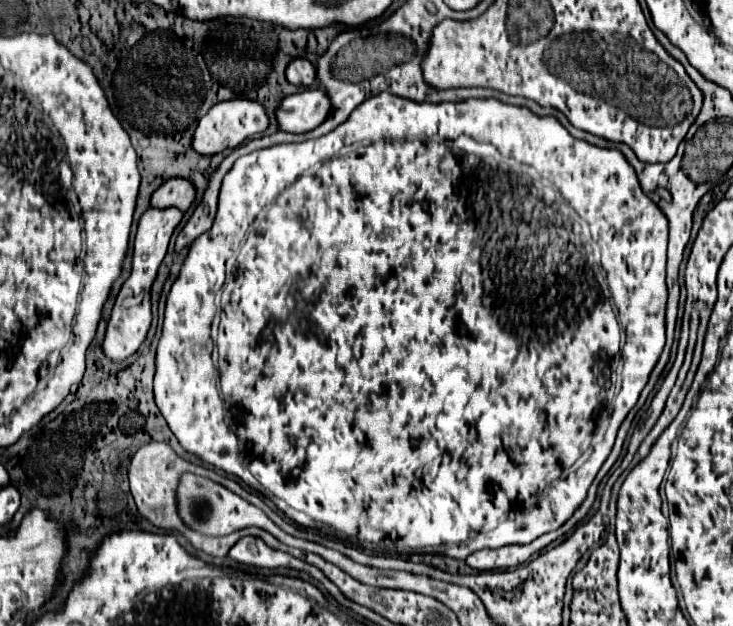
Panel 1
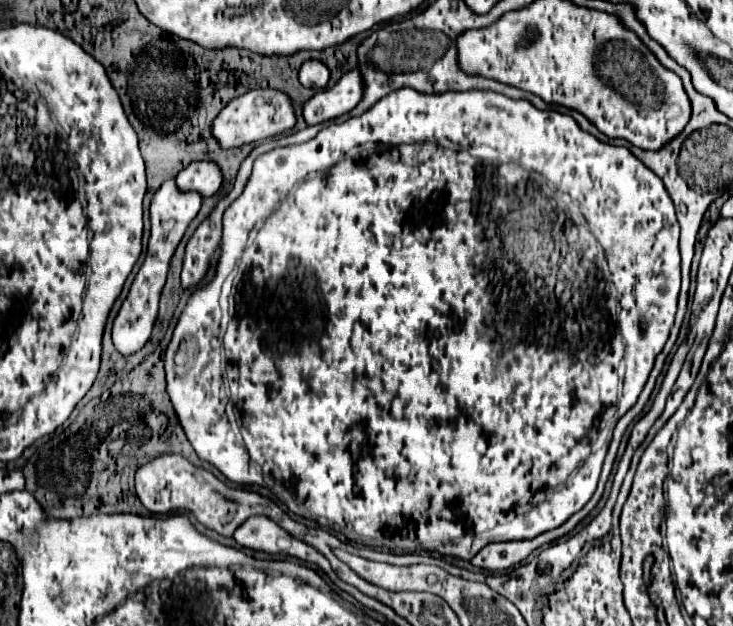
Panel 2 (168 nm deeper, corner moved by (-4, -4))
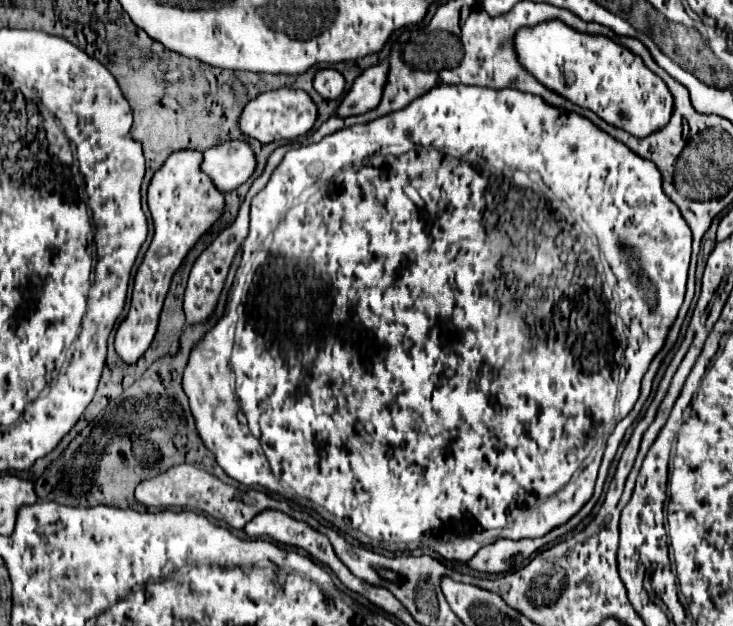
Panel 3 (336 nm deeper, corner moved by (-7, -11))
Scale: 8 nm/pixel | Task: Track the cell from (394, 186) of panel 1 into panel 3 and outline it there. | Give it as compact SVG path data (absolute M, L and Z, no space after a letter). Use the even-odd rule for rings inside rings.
M438 84L402 110L380 116L366 124L342 128L326 136L318 144L288 150L266 188L254 196L250 212L250 234L242 244L244 252L236 274L238 278L244 278L244 296L238 308L240 322L236 328L234 350L230 336L232 320L230 316L224 316L192 350L188 366L184 370L184 392L190 400L198 434L204 440L206 448L214 452L216 462L226 470L230 478L238 480L244 486L262 486L282 496L286 484L292 488L294 496L298 494L310 498L314 504L324 506L330 514L346 520L352 528L364 532L378 542L410 544L410 550L432 550L444 544L448 560L466 562L478 552L480 544L486 546L498 538L540 538L552 528L568 522L590 500L606 438L616 426L616 420L612 418L616 410L616 394L620 392L624 376L632 376L632 372L636 372L636 396L640 396L640 380L652 358L664 346L666 334L676 320L676 314L684 300L690 246L690 228L682 218L678 206L664 194L658 168L652 166L650 160L636 156L620 140L608 136L588 118L576 112L566 112L564 108L552 108L548 102L540 100L540 96L516 92L514 88L494 90L464 84ZM495 158L500 159L500 162ZM318 180L320 184L316 184ZM504 216L508 218L508 224L504 224ZM488 238L498 238L504 250L508 250L512 264L488 264ZM244 256L252 256L252 260L244 264ZM632 260L640 262L642 270L652 280L656 302L650 302L648 292L640 288L640 276L634 282L630 274ZM604 267L611 267L618 280L616 294L622 302L622 320L626 324L628 340L628 346L624 350L624 364L616 364L616 352L620 348L620 342L614 328L614 296L612 292L608 292ZM570 300L574 300L574 316ZM568 354L572 354L570 358L574 358L574 362L578 360L580 364L572 364L572 360L568 360ZM230 362L236 372L236 394L232 388ZM626 364L628 368L632 368L632 372L624 372ZM240 408L248 418L250 432L260 438L264 452L258 446L256 450L252 450L252 440L238 422ZM608 418L610 422L604 422ZM588 456L592 458L592 462L578 472L582 460ZM268 464L272 470L268 468Z

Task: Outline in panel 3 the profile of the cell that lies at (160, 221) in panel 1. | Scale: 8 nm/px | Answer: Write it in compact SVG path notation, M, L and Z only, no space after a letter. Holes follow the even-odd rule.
M194 148L176 150L160 166L160 170L154 172L148 184L148 208L154 220L154 238L134 278L130 312L118 326L114 338L116 354L126 364L134 364L148 350L156 334L158 316L174 272L180 268L186 254L200 240L200 236L206 234L224 212L224 192L220 192L216 184L212 184L212 178L200 170L200 162L202 162L202 150Z

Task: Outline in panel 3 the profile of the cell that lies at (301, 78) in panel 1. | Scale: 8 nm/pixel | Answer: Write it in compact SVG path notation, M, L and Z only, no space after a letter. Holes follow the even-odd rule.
M332 68L320 70L314 78L314 88L322 98L328 98L328 100L336 100L344 92L344 86L346 86L344 76Z

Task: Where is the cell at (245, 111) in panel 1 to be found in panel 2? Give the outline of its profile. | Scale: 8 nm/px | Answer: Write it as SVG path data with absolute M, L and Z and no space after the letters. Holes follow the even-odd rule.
M253 89L229 101L229 105L221 109L221 113L213 121L213 137L217 139L221 149L231 149L231 147L241 147L245 143L255 143L281 135L293 125L295 125L295 113L285 93L277 89Z

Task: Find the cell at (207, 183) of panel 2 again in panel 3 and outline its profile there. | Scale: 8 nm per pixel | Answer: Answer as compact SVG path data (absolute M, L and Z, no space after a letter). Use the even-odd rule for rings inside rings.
M230 140L228 144L218 144L218 148L208 148L200 168L212 176L222 192L230 192L254 174L256 156L246 140Z

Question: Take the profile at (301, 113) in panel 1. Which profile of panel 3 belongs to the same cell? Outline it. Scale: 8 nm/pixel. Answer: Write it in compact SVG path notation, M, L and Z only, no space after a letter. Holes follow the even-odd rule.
M388 62L370 66L368 70L364 70L364 74L356 78L352 90L346 94L346 98L338 106L336 114L354 116L354 114L364 114L364 112L376 108L382 100L382 90L384 90L386 78L388 78Z

